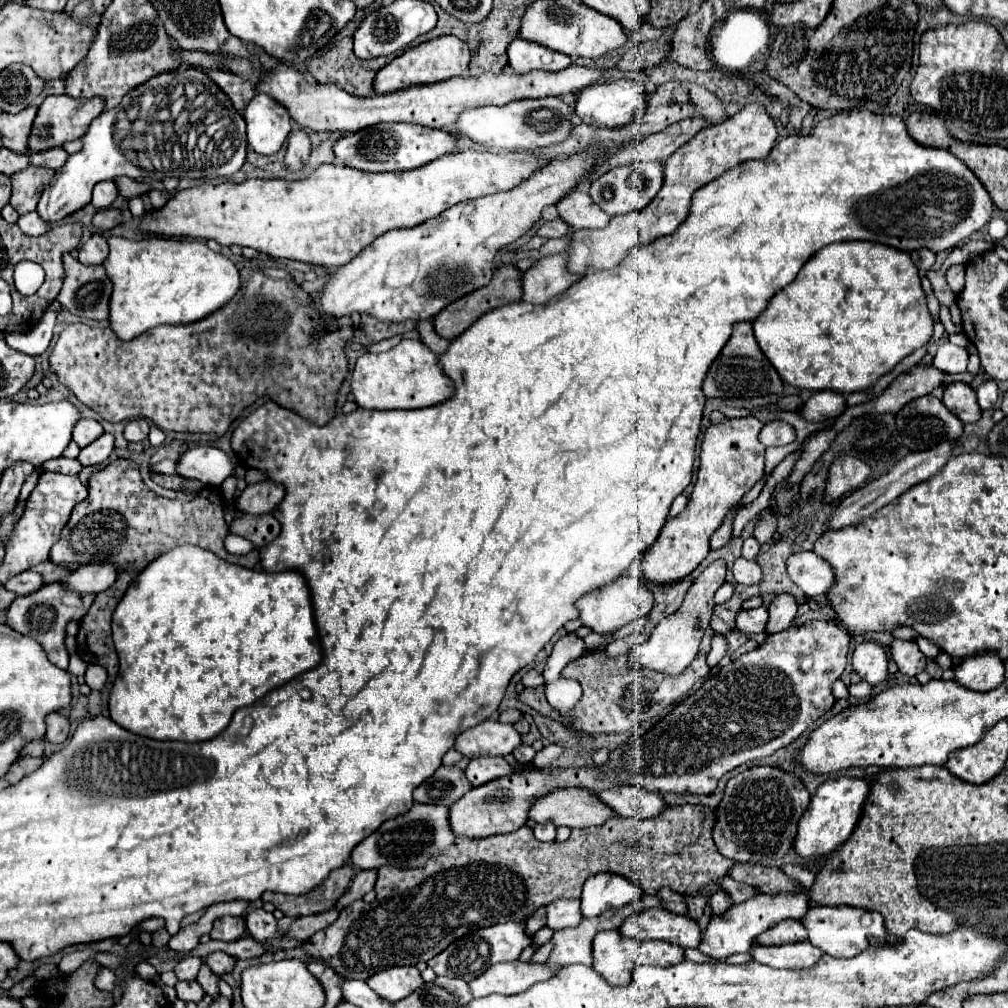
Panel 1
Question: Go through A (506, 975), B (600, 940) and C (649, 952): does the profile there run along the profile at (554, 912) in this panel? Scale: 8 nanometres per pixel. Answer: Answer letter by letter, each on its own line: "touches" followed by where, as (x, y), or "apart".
A: apart
B: apart
C: apart

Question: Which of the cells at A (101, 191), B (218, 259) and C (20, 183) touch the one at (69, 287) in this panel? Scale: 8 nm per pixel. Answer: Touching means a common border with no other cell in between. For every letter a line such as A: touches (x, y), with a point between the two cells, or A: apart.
A: apart
B: touches (111, 291)
C: apart

